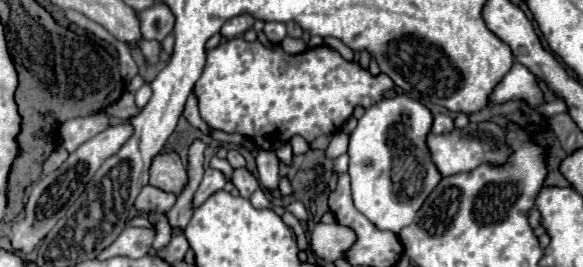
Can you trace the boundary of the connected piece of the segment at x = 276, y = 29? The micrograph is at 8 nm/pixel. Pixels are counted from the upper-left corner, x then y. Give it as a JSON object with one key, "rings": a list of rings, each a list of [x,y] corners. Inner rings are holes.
{"rings":[[[267,22],[265,28],[263,28],[263,34],[267,36],[269,42],[279,44],[287,36],[287,30],[285,30],[285,26],[281,22]]]}

